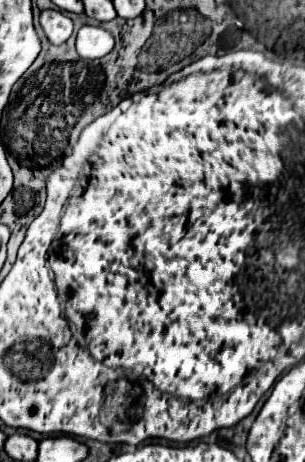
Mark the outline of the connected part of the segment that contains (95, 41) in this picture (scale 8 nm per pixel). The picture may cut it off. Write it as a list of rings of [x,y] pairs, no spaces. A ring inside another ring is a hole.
[[[82,26],[76,36],[76,52],[82,58],[102,58],[114,46],[114,38],[100,26]]]

